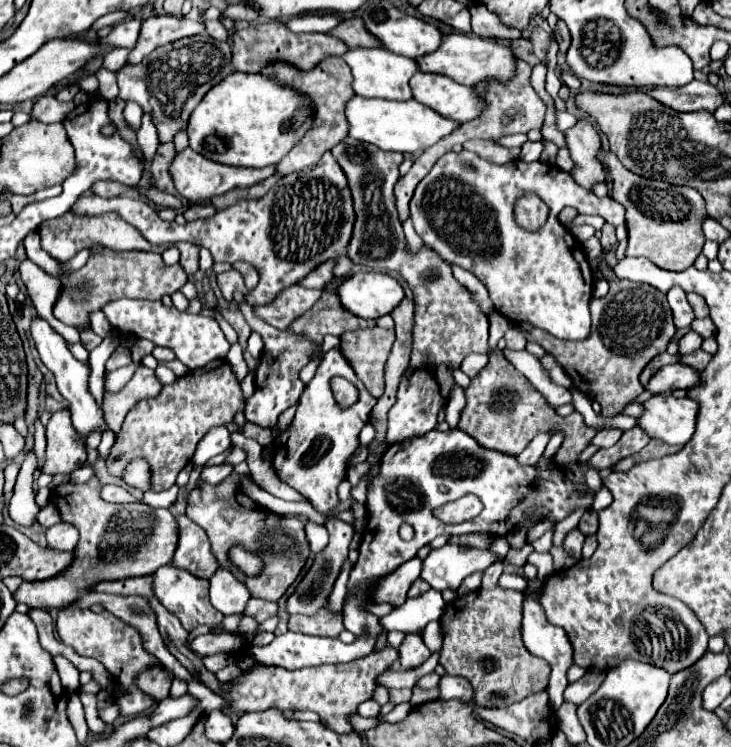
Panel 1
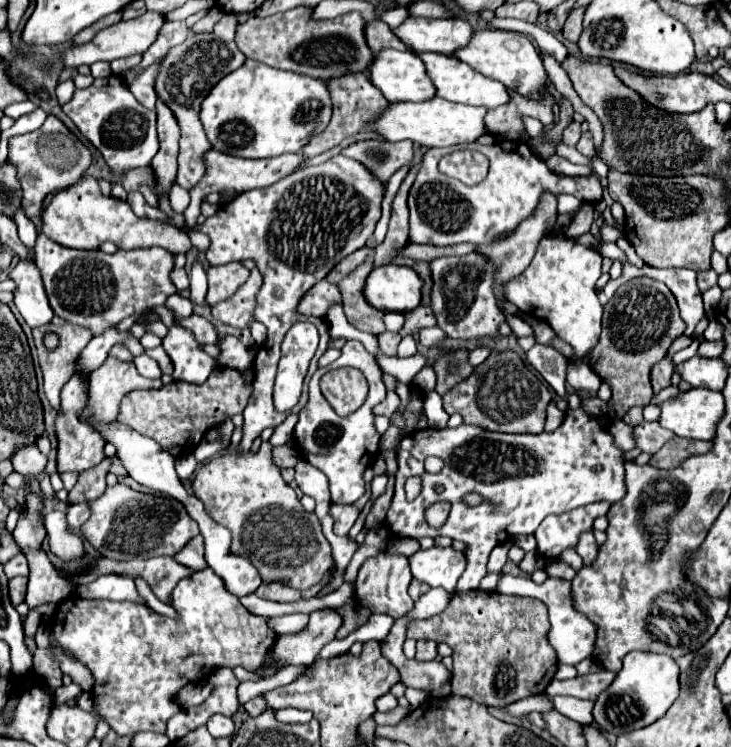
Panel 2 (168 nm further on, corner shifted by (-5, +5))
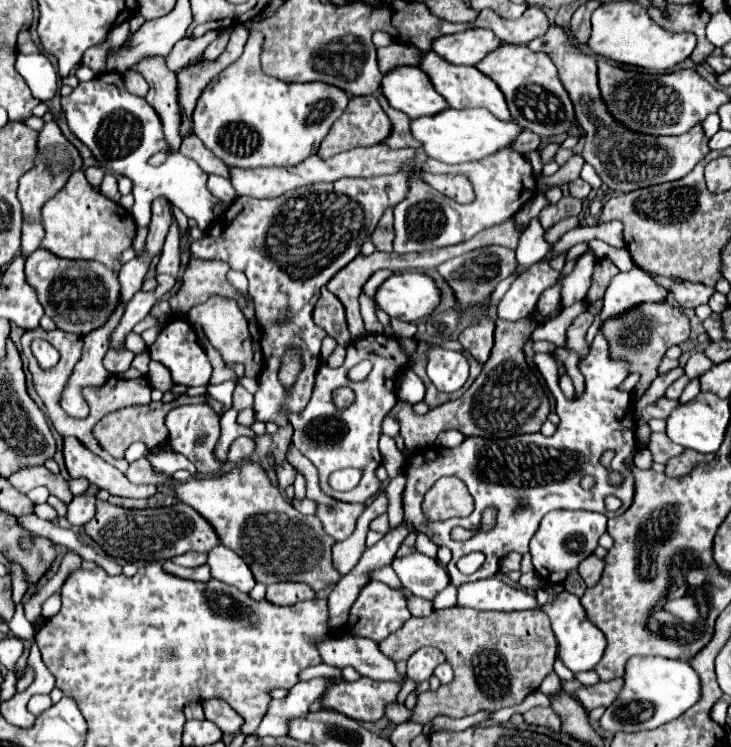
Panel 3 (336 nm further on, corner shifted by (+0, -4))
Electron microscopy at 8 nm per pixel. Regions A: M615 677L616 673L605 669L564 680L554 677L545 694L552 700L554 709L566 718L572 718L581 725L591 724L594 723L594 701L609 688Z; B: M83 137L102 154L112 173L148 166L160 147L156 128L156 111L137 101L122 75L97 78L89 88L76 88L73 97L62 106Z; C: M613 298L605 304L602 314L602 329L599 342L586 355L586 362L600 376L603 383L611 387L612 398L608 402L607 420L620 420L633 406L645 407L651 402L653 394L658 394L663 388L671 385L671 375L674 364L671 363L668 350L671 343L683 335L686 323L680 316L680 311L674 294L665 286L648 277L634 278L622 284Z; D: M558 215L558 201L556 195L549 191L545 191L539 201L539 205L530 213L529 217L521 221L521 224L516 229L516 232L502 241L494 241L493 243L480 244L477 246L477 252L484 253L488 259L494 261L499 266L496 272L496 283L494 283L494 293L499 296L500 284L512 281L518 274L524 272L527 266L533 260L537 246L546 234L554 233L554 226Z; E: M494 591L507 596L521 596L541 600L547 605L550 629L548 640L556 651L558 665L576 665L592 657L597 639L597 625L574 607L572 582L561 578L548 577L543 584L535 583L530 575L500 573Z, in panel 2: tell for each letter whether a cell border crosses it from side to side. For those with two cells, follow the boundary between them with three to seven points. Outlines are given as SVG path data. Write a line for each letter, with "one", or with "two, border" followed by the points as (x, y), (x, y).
A: two, border (550, 697), (562, 694), (591, 699), (593, 701)
B: one
C: two, border (668, 356), (658, 362), (649, 374), (651, 389), (654, 393)
D: one
E: one

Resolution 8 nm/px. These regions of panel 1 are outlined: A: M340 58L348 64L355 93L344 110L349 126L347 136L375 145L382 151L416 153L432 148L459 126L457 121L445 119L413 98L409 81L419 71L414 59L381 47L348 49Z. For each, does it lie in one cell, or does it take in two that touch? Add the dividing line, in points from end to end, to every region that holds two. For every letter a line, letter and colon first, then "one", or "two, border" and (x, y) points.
A: two, border (355, 94), (395, 100), (412, 98)

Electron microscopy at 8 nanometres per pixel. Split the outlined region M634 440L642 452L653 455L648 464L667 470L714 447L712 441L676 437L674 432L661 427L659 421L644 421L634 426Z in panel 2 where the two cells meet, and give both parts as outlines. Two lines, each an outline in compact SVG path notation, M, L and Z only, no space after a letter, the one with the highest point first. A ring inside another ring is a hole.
M644 421L634 426L634 440L642 452L655 455L665 443L676 437L674 432L660 426L659 421Z
M674 437L669 443L664 444L661 451L652 456L648 464L654 468L673 469L681 465L689 456L705 454L713 447L712 441Z

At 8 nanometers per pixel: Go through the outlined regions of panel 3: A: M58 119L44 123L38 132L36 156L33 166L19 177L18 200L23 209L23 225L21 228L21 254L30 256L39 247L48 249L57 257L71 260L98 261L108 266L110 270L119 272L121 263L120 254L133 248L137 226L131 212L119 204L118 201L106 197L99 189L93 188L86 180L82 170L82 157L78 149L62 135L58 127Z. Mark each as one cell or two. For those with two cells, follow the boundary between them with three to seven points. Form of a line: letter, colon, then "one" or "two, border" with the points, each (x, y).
A: two, border (81, 170), (77, 169), (61, 189), (41, 207), (40, 219), (44, 231), (41, 245)

